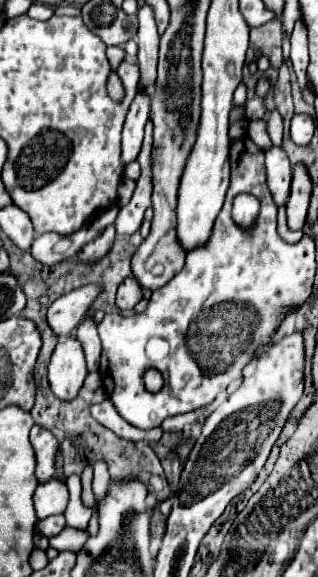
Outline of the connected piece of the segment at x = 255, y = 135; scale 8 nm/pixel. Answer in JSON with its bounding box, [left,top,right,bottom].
[247,119,273,151]

